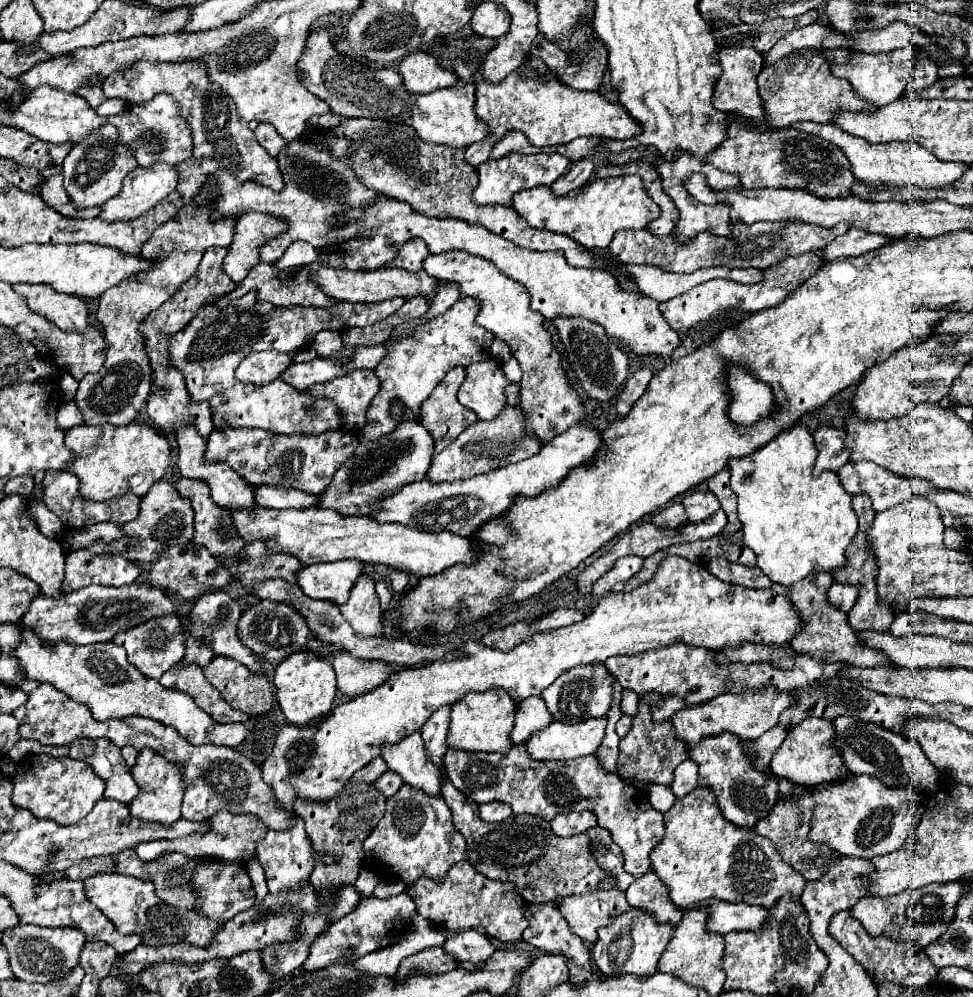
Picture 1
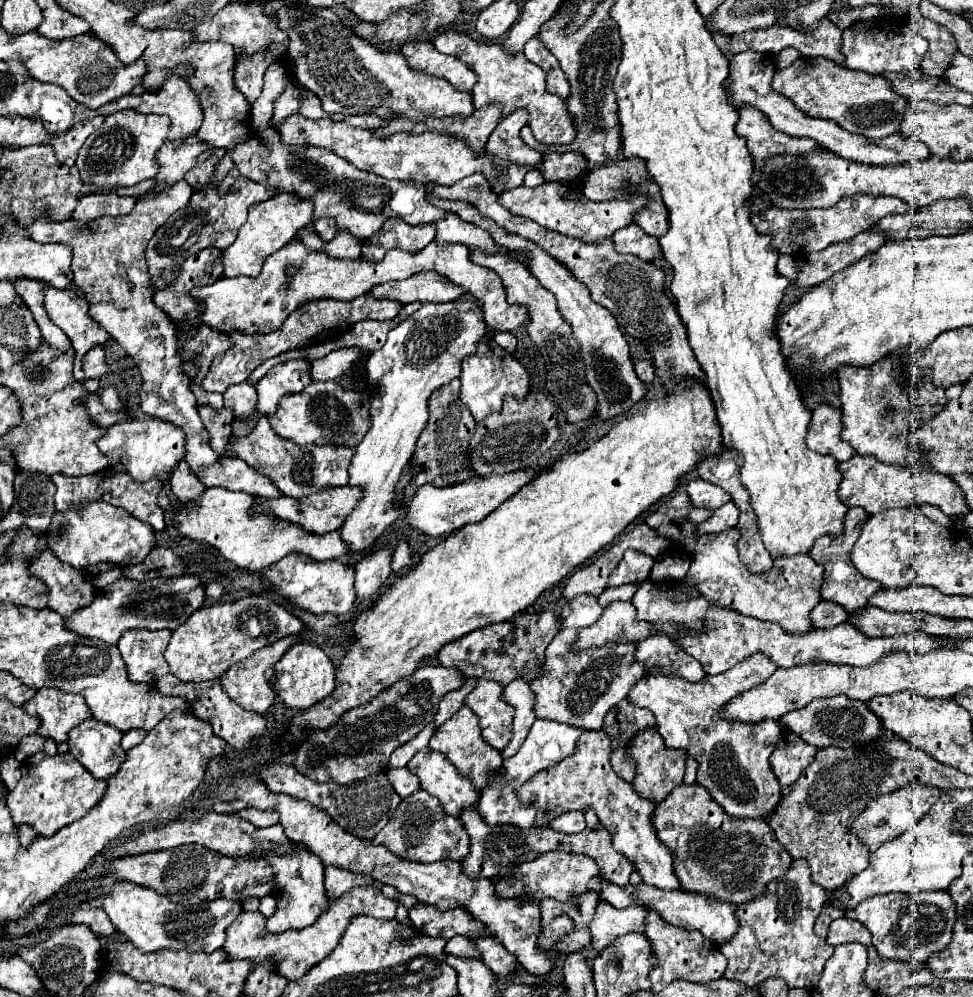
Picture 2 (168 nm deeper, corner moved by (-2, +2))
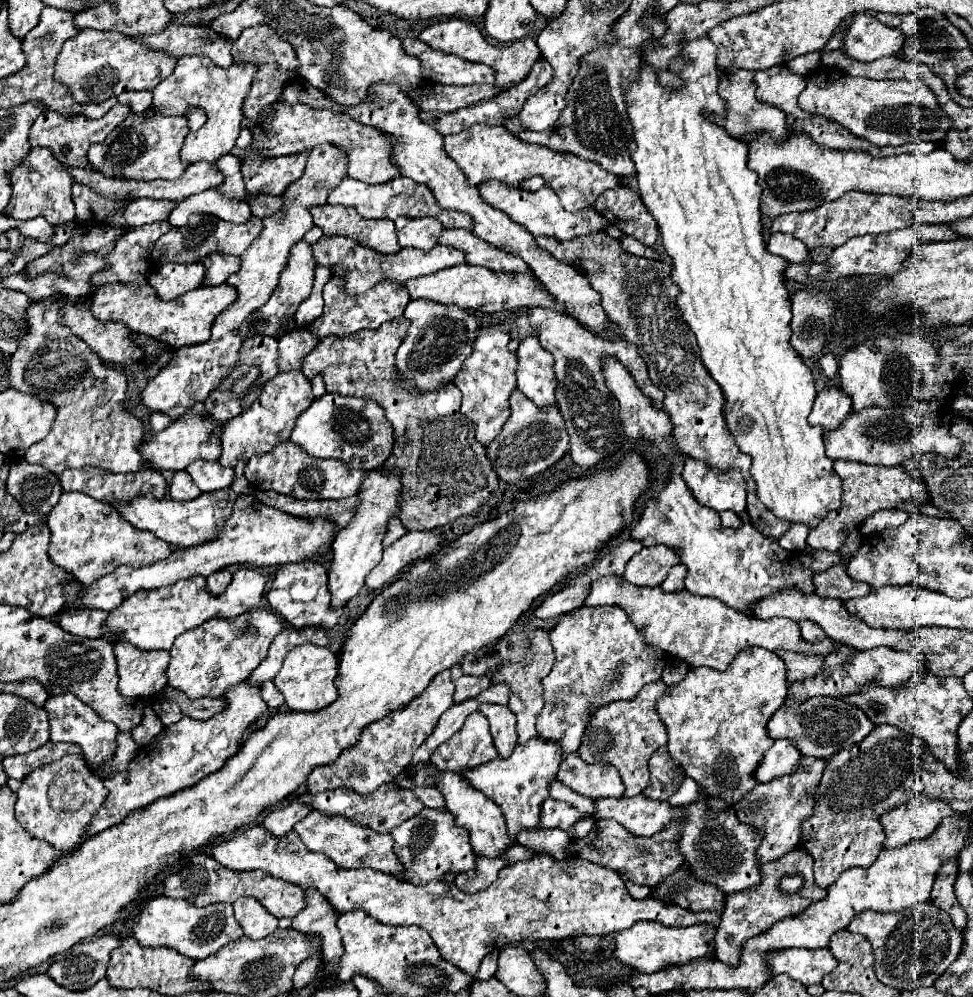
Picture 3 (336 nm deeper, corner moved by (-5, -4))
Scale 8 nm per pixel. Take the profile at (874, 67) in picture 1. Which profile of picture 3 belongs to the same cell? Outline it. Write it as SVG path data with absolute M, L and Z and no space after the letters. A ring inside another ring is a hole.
M857 13L845 31L841 49L857 61L875 61L879 57L895 57L903 49L905 35L887 27L867 13Z

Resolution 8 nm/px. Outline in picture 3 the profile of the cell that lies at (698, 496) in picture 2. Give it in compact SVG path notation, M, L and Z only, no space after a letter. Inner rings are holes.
M687 459L683 479L693 491L695 499L715 511L741 513L745 509L747 485L737 469L717 471L699 459Z

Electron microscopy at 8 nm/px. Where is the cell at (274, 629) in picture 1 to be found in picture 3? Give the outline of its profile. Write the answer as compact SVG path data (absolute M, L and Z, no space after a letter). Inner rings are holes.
M249 611L235 619L209 619L175 639L169 651L171 661L165 669L167 685L185 693L189 699L221 697L229 687L251 675L281 631L281 617L269 611Z

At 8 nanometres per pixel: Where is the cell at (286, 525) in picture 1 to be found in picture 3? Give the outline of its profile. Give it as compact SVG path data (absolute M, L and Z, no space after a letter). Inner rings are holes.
M229 489L229 491L201 493L197 499L191 499L191 501L153 499L153 495L139 495L137 499L131 499L129 503L113 503L113 507L133 527L151 531L159 539L163 539L175 547L191 547L197 543L205 543L217 535L219 527L229 519L235 499L237 499L237 495Z

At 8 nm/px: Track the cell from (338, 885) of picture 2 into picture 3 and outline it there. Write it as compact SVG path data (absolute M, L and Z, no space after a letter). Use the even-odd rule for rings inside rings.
M261 825L243 827L227 841L215 845L213 859L233 871L261 869L261 871L271 873L277 879L299 885L301 889L317 889L339 913L363 909L371 917L375 917L377 921L387 923L387 925L417 925L431 935L433 943L441 951L441 957L445 957L449 963L453 963L457 969L465 971L471 977L475 977L481 959L489 951L497 951L497 949L513 945L513 943L561 941L561 939L569 939L569 937L577 937L577 935L599 935L601 937L601 935L607 935L613 931L629 929L639 921L657 921L657 923L663 923L665 927L689 927L695 923L713 923L717 927L721 921L719 913L709 913L709 911L693 913L693 911L681 909L679 905L657 903L657 899L649 899L649 897L633 899L627 893L625 883L617 871L589 863L587 859L577 859L577 857L557 861L549 855L537 855L527 861L511 863L499 871L499 877L495 879L495 883L491 883L489 887L485 887L477 893L471 893L471 895L459 891L455 885L443 883L443 881L439 881L439 883L433 881L433 883L419 887L419 885L411 885L411 883L401 883L401 881L393 879L393 875L373 871L373 869L337 869L337 865L333 865L329 857L307 851L305 843L301 843L301 839L295 831L289 831L289 835L285 835L285 837L275 837L273 833L265 831Z

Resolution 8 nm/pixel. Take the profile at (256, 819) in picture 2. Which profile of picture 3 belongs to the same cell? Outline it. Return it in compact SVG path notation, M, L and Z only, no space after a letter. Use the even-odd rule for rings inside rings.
M293 799L287 807L271 811L261 825L263 825L267 831L271 831L275 837L283 837L283 835L287 835L287 833L293 829L293 825L295 825L297 821L301 821L309 811L313 811L309 805L297 803L297 799Z

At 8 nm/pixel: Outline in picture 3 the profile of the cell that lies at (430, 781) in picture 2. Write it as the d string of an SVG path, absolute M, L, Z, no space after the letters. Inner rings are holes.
M439 771L437 777L437 789L445 795L447 807L455 817L455 823L459 827L469 829L471 833L471 843L473 849L479 857L501 857L509 847L515 845L515 839L509 839L507 827L505 827L505 817L501 815L501 809L487 799L485 795L481 795L481 791L475 791L461 775L457 773L449 773L449 771Z

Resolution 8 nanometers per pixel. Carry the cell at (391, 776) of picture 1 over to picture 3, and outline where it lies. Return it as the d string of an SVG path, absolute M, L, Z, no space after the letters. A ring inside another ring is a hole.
M415 787L415 795L431 809L445 809L445 797L435 787Z

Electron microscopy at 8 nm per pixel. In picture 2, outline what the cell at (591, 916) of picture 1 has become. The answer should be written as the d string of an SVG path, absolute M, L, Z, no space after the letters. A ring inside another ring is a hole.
M598 901L594 921L590 923L592 947L596 951L602 951L618 935L630 931L644 931L644 917L646 917L646 909L638 905L630 905L626 909L614 909L606 901Z

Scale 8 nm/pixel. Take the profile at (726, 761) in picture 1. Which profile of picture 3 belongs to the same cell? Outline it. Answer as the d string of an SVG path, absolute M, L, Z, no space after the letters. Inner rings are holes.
M749 647L747 651L741 651L741 655L737 655L737 659L733 659L733 663L729 665L729 671L713 671L711 667L695 667L695 669L689 669L687 677L677 683L675 687L669 689L669 695L663 695L659 701L657 701L657 711L667 727L667 735L669 735L669 743L667 743L667 749L669 749L669 755L681 765L681 769L685 771L685 775L689 775L691 779L697 781L697 785L705 791L709 791L711 797L721 797L725 799L729 805L735 805L747 791L751 791L757 781L753 779L753 771L757 769L757 765L761 763L765 751L773 745L773 739L767 735L767 721L769 721L769 715L773 715L785 701L785 695L787 695L787 681L785 681L785 663L781 657L777 657L775 653L771 653L769 649L763 649L763 647Z

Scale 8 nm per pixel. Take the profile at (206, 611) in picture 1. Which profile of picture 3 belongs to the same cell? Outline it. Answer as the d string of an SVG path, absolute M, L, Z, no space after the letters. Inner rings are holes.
M225 569L223 571L217 571L217 573L213 573L213 575L207 577L207 587L209 587L209 591L213 595L221 595L227 589L229 583L231 583L231 573L225 571Z

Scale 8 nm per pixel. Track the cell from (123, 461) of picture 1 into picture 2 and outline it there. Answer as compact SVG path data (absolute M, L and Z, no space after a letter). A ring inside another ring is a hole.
M150 417L150 419L130 419L120 421L104 431L104 435L96 441L102 455L108 459L110 471L122 471L132 477L136 483L150 481L150 477L158 477L160 481L168 479L178 461L184 459L184 433L168 421Z

